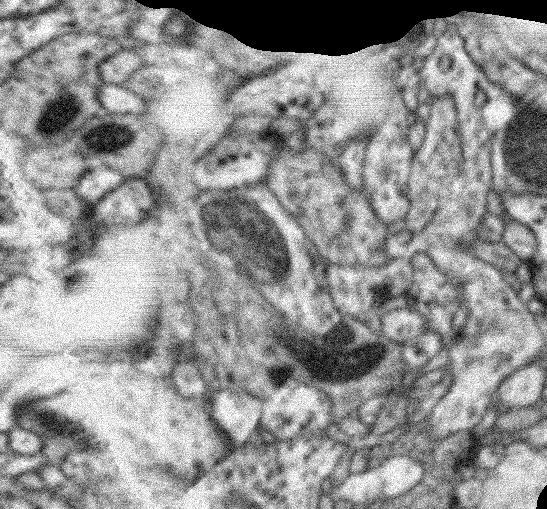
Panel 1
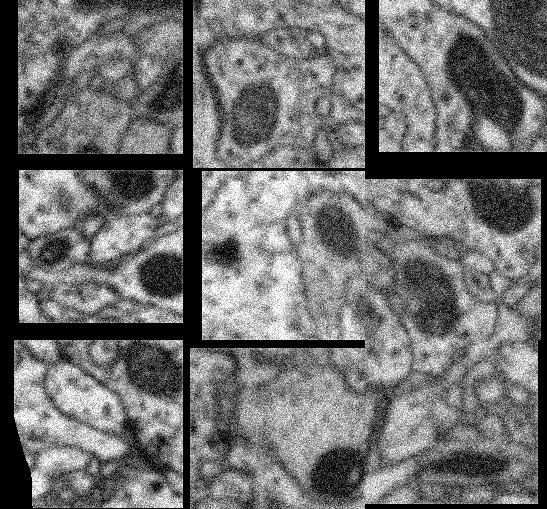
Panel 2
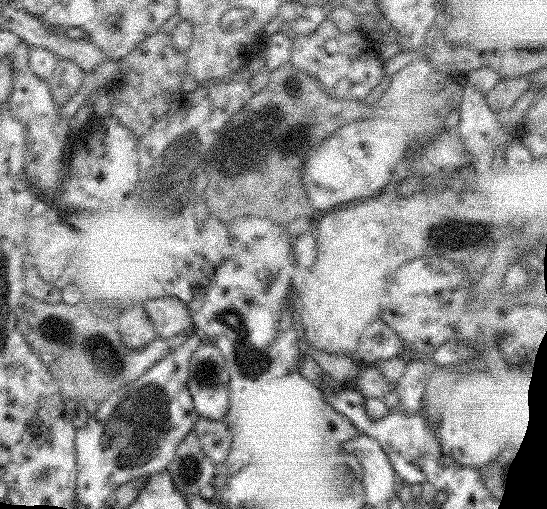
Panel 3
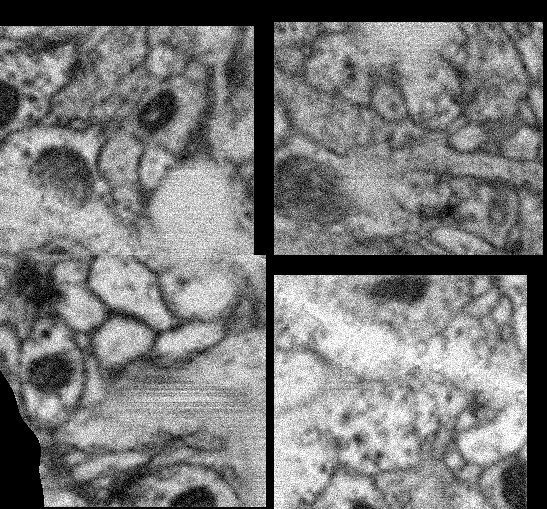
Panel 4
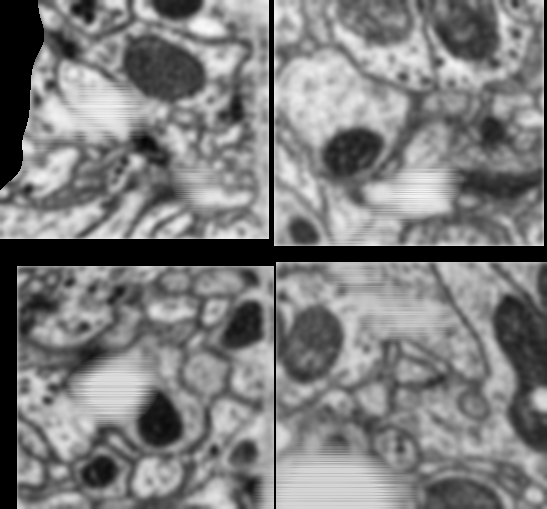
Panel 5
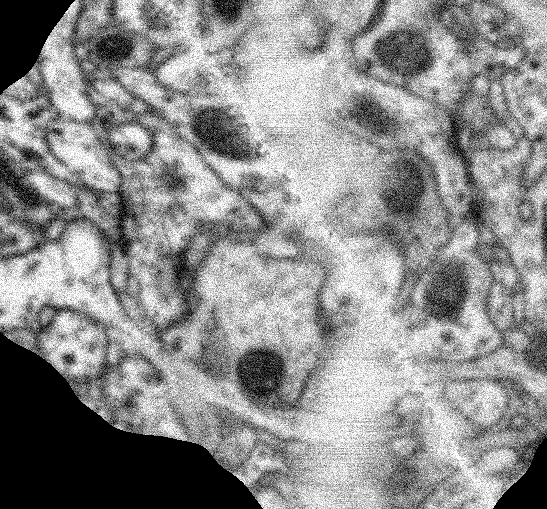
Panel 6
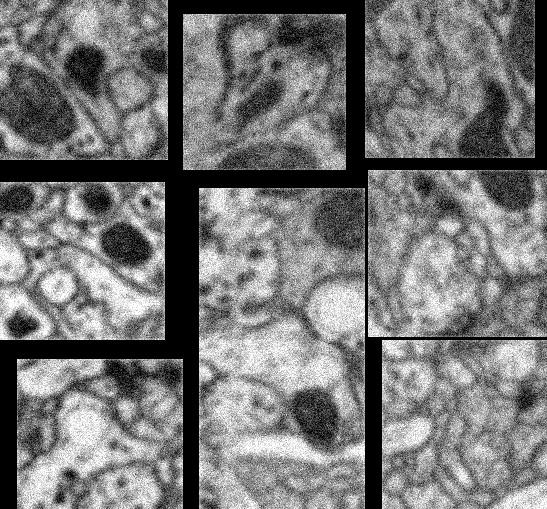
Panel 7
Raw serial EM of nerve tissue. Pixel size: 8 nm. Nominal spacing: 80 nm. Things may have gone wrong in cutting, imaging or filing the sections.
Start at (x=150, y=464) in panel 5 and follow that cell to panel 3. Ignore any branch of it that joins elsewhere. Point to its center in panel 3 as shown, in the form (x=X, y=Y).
(x=208, y=384)

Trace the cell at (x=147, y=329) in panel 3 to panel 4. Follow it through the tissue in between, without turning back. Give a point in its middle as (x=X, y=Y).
(x=118, y=163)

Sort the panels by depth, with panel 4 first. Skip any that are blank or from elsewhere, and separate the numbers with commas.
4, 1, 3, 7, 6, 2, 5

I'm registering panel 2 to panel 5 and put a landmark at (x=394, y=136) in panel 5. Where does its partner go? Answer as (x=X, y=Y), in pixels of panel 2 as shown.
(x=371, y=433)

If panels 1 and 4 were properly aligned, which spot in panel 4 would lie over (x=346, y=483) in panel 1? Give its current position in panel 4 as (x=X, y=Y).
(x=460, y=440)

